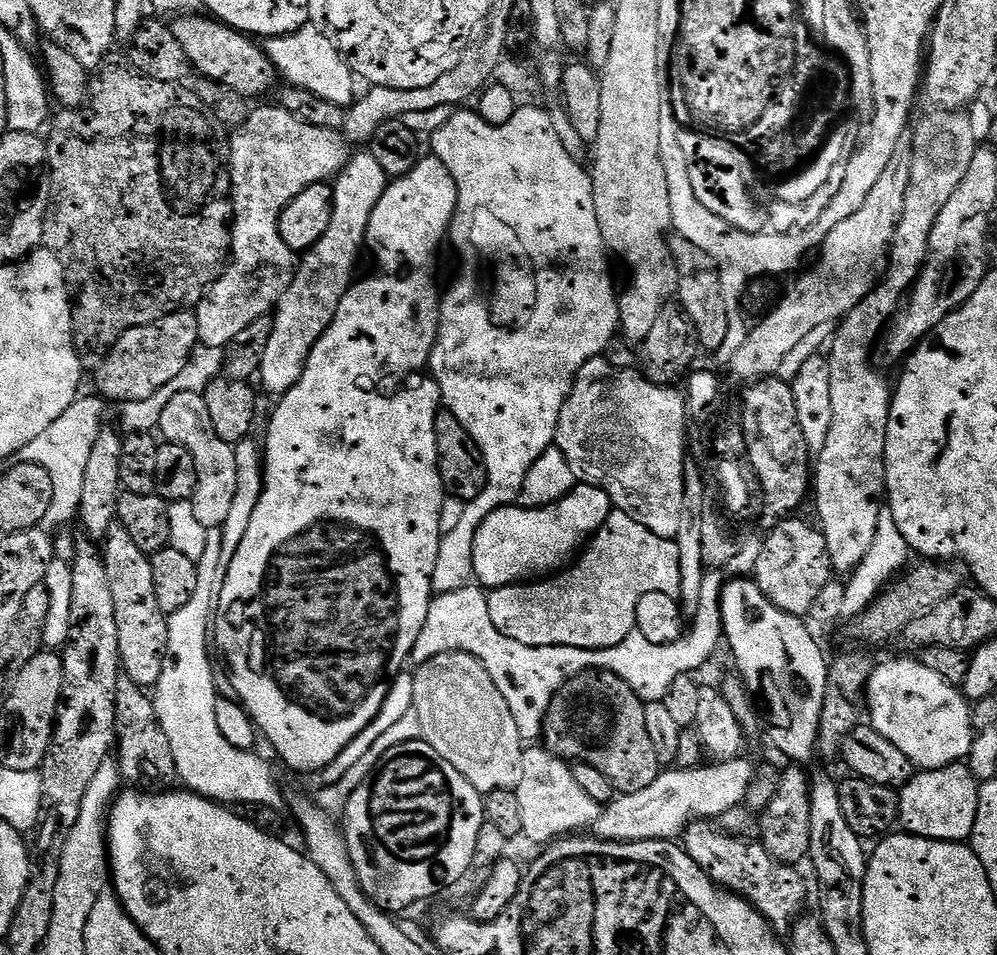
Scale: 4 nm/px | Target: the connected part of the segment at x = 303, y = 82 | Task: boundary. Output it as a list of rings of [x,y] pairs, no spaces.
[[[305,26],[285,36],[273,36],[267,41],[266,51],[277,73],[283,79],[285,76],[288,79],[285,81],[291,87],[310,90],[310,94],[314,94],[319,100],[334,102],[343,109],[347,109],[357,99],[357,77],[325,29]]]

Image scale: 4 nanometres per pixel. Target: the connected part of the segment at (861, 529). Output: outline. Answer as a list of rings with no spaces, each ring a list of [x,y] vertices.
[[[932,110],[929,113],[929,116],[924,116],[917,122],[916,129],[914,129],[914,124],[910,132],[912,156],[910,155],[908,166],[904,209],[900,214],[899,222],[896,223],[896,232],[892,235],[890,251],[886,256],[886,267],[883,269],[884,281],[881,284],[879,281],[872,291],[866,294],[866,298],[862,298],[861,304],[854,306],[854,310],[847,312],[839,321],[826,352],[826,359],[830,366],[832,421],[824,444],[818,450],[817,456],[820,457],[817,460],[815,457],[814,460],[814,496],[816,492],[816,512],[820,515],[818,527],[824,533],[828,543],[832,571],[836,574],[840,572],[851,574],[862,562],[862,558],[866,558],[876,537],[878,522],[882,519],[882,501],[886,496],[884,455],[886,454],[886,426],[890,418],[893,389],[890,387],[890,380],[888,384],[887,378],[878,369],[872,368],[872,347],[875,346],[879,336],[881,339],[882,333],[889,327],[890,321],[900,311],[906,297],[911,293],[913,285],[920,276],[920,269],[923,268],[924,261],[928,257],[930,230],[942,206],[946,206],[946,198],[950,198],[950,194],[954,194],[954,190],[958,188],[958,182],[962,182],[962,177],[970,166],[970,158],[974,156],[978,147],[977,129],[972,128],[969,117],[963,111]]]

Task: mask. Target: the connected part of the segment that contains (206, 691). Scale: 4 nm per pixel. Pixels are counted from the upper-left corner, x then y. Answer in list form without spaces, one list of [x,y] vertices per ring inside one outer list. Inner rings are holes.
[[[178,500],[169,503],[168,509],[170,510],[170,538],[168,539],[170,547],[174,550],[179,550],[182,554],[186,554],[186,558],[196,561],[198,566],[198,587],[194,590],[194,595],[190,597],[190,602],[186,602],[186,606],[182,606],[182,610],[178,610],[172,616],[168,617],[168,641],[166,642],[166,654],[164,655],[164,669],[162,670],[162,678],[158,678],[154,689],[154,703],[156,705],[156,713],[160,719],[162,730],[166,734],[166,738],[170,738],[170,750],[174,750],[174,762],[178,766],[182,766],[188,771],[188,784],[187,787],[191,791],[196,792],[199,796],[207,796],[225,806],[237,806],[236,804],[248,804],[247,806],[255,806],[257,804],[265,804],[271,808],[280,808],[280,784],[276,781],[276,776],[272,773],[272,768],[263,760],[262,757],[256,756],[255,751],[243,752],[234,746],[230,746],[230,742],[226,742],[226,738],[222,738],[222,730],[218,730],[218,722],[214,718],[214,706],[218,699],[216,693],[216,676],[212,673],[212,656],[208,653],[208,644],[210,648],[210,625],[214,620],[214,605],[218,599],[218,593],[222,582],[222,575],[226,564],[226,552],[224,556],[224,528],[207,528],[202,526],[202,522],[198,522],[197,516],[194,514],[194,506],[191,500]]]

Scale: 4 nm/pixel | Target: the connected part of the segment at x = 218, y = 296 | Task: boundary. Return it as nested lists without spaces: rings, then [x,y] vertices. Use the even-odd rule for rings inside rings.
[[[253,107],[248,117],[231,133],[228,165],[232,168],[232,247],[226,267],[212,281],[206,298],[196,305],[200,344],[227,349],[258,318],[269,315],[279,305],[284,291],[292,284],[294,253],[282,242],[280,215],[294,198],[306,190],[306,186],[331,181],[340,175],[350,159],[349,145],[335,128],[310,126],[285,108]]]

